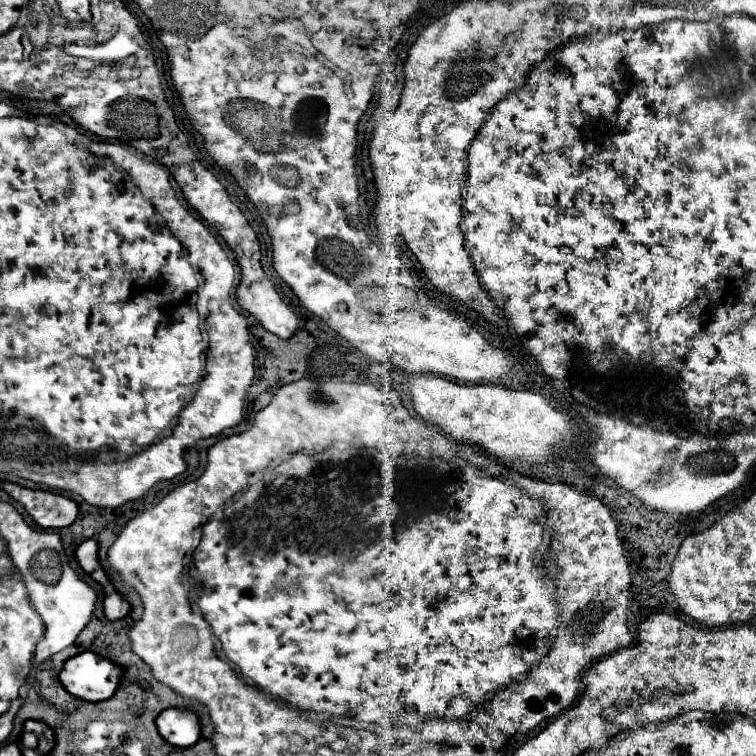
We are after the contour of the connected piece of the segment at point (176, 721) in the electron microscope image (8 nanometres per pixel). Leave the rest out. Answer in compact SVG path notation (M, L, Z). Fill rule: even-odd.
M166 709L158 715L156 725L160 725L160 735L176 747L190 747L200 739L198 713L190 709Z

